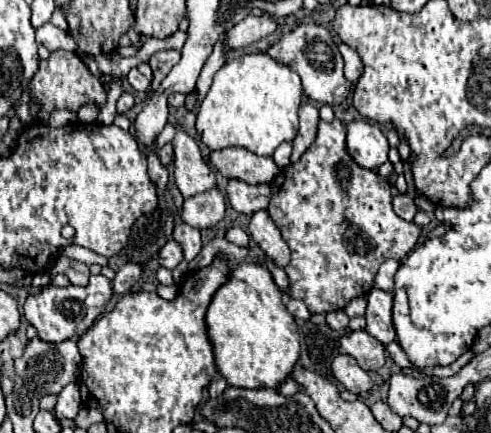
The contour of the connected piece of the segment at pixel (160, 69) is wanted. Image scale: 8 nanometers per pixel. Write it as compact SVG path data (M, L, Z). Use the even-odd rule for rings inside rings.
M162 50L152 54L150 58L150 68L152 68L152 88L156 90L160 86L160 82L164 80L164 76L168 74L168 70L172 70L172 66L180 60L180 52L178 50Z

